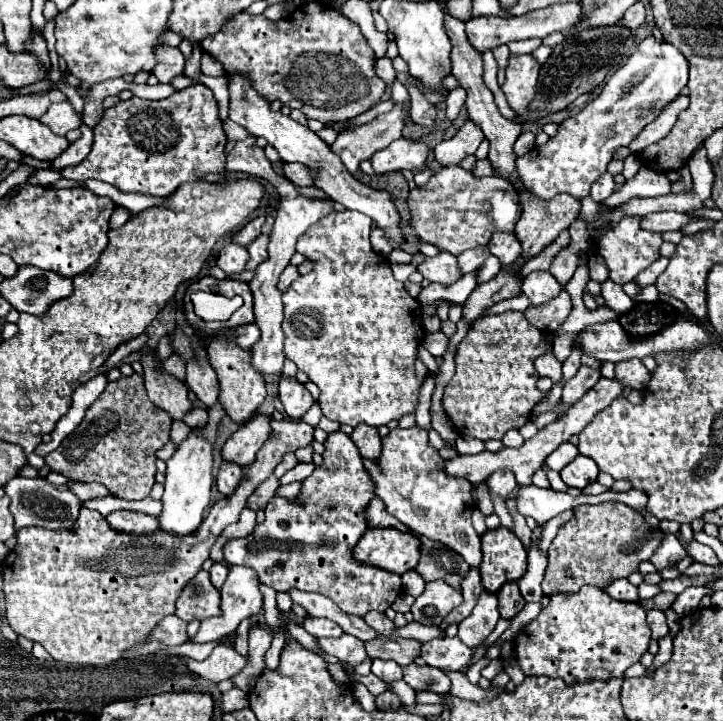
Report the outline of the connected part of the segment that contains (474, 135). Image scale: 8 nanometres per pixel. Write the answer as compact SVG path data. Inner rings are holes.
M467 121L453 139L441 141L435 147L435 161L443 167L459 165L467 155L475 155L479 143L485 139L485 135L479 131L479 127L471 121Z

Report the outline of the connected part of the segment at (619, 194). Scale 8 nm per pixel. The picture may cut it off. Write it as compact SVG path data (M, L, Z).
M641 167L635 177L625 181L625 185L615 191L603 205L605 207L619 207L635 197L657 197L671 193L671 181L665 173L653 171L649 167Z

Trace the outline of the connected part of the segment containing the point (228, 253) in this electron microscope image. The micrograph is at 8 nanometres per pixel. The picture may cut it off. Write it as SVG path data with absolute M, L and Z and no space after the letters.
M229 243L221 249L219 257L217 257L217 265L227 273L227 275L235 275L245 271L245 263L249 259L249 253L245 247Z

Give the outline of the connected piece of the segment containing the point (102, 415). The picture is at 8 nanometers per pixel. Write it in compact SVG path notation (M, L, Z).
M141 375L109 381L101 397L89 407L79 427L45 457L51 471L71 481L99 483L121 499L145 499L155 483L155 451L169 441L171 419L157 411L143 387Z

